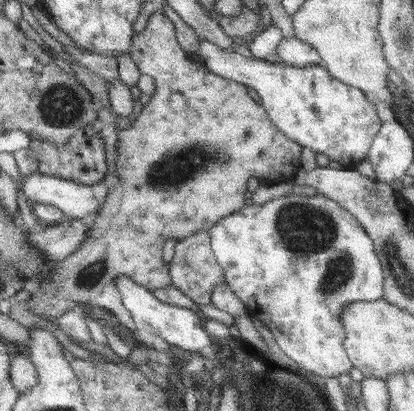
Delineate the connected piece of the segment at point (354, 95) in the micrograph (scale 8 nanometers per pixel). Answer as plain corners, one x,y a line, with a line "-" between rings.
202,36
201,38
198,58
203,65
221,77
234,79
256,90
261,98
261,103
264,103
265,111
269,112
272,122
286,136
289,136
289,139
296,140
298,144
309,147
316,153
326,155
330,160
339,161
346,168
354,168
358,162
366,159
373,138
381,127
381,119
377,116
374,100
363,94
363,91
335,79
323,64
312,63
305,67
295,67
284,62
269,62
255,57
247,57
237,51
231,53
207,38

